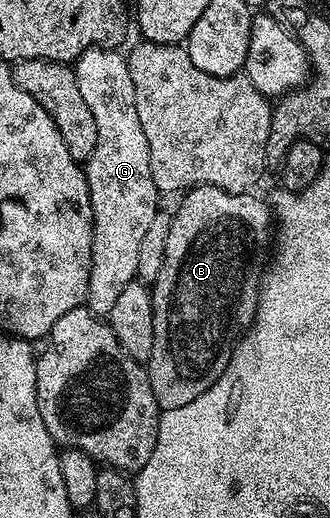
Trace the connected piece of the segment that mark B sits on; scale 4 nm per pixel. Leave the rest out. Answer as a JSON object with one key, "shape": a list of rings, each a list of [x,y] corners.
{"shape":[[[195,185],[181,198],[178,210],[173,210],[164,267],[152,284],[152,355],[144,363],[159,410],[184,407],[212,387],[228,367],[242,334],[254,323],[259,281],[272,253],[272,209],[254,196],[253,192],[229,193],[220,187]]]}

